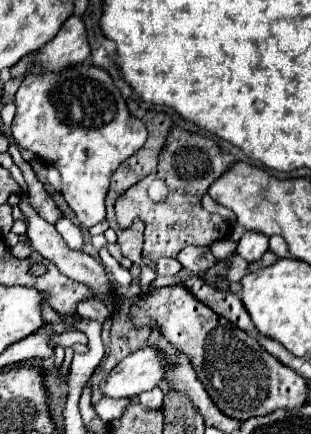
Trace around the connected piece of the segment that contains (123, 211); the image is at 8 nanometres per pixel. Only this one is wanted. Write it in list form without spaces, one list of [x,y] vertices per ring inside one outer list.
[[[171,128],[165,148],[159,156],[157,172],[129,188],[115,204],[117,222],[123,228],[129,226],[135,218],[145,222],[143,260],[147,264],[157,262],[163,256],[177,258],[185,246],[209,246],[215,240],[225,240],[231,236],[227,220],[223,220],[219,214],[207,214],[201,206],[201,198],[207,188],[219,176],[223,176],[231,164],[231,158],[227,154],[223,156],[213,138]]]

